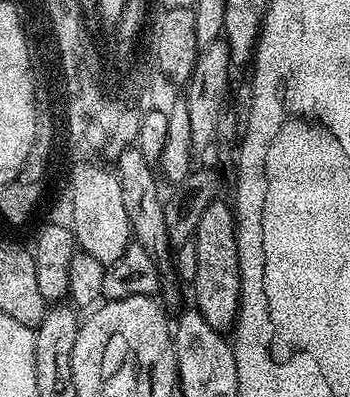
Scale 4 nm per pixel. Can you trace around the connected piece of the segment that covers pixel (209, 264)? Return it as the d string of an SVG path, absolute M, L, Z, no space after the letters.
M210 204L202 208L198 229L194 232L196 274L192 281L196 311L217 332L233 329L238 319L240 277L238 274L238 233L231 205Z

